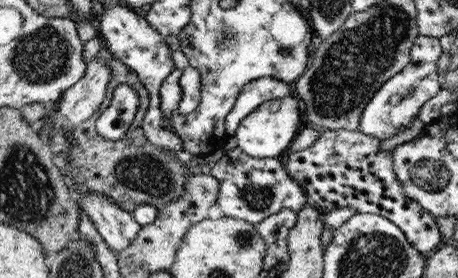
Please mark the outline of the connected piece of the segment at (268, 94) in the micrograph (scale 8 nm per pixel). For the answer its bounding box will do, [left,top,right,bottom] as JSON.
[226,77,289,136]

